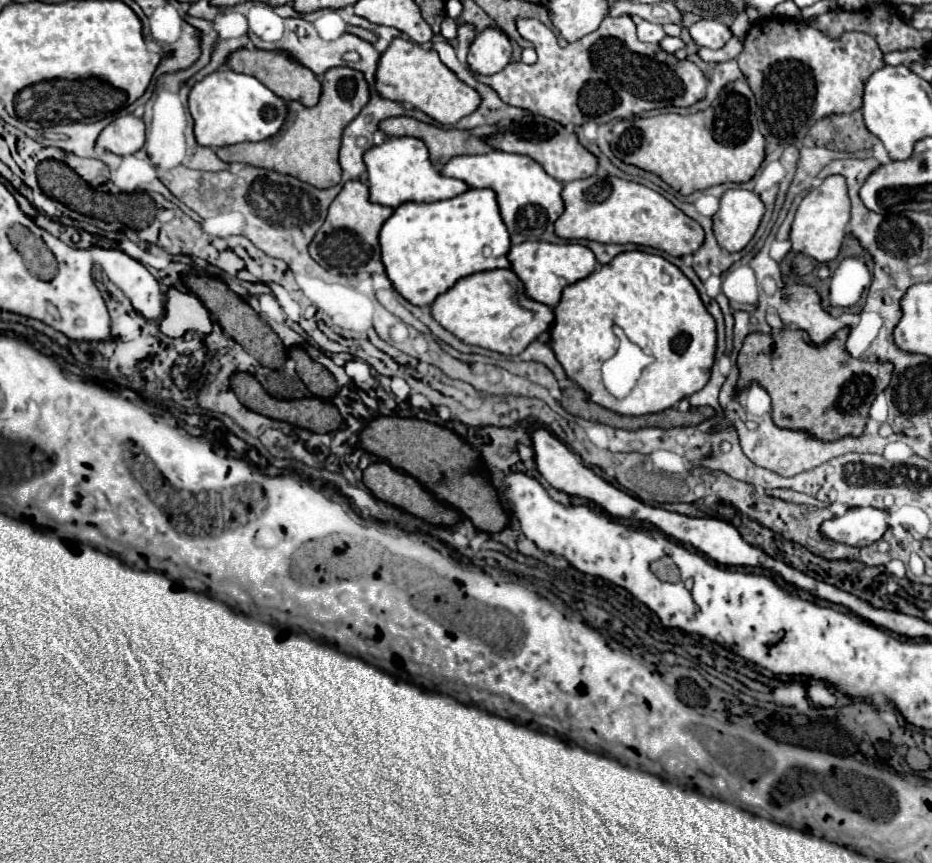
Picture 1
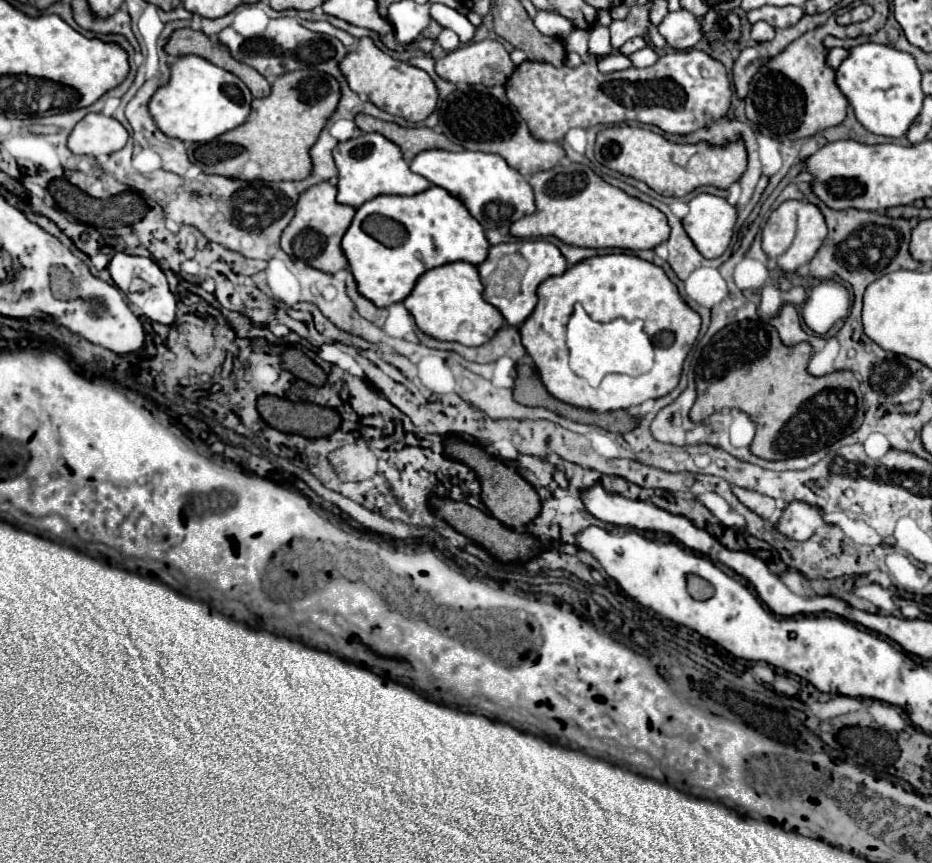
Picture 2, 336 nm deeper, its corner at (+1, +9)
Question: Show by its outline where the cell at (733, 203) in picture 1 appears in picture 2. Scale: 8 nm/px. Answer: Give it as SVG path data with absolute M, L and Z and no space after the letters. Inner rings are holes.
M701 193L689 201L689 213L683 219L687 235L703 257L721 257L733 237L737 209L723 197Z

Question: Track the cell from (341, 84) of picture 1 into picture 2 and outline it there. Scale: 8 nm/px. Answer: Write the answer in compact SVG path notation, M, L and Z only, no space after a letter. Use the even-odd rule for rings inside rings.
M299 69L281 75L271 85L271 95L253 99L249 121L223 133L209 143L187 141L189 159L209 175L235 177L243 181L301 181L313 171L309 149L315 145L321 129L335 113L341 99L339 81L331 75Z

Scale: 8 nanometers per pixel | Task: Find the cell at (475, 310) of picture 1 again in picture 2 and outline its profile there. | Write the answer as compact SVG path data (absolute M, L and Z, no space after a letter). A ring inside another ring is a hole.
M463 261L429 269L419 277L413 293L403 305L415 317L415 323L423 333L437 337L439 341L457 341L469 347L489 343L505 325L501 311L483 299L483 285L477 267Z

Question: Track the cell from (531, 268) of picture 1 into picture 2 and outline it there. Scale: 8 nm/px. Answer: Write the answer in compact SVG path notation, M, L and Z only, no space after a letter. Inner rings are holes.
M515 241L499 243L489 249L489 257L477 267L485 285L485 301L495 305L509 325L521 325L537 305L537 287L553 275L561 275L567 269L567 259L549 241Z

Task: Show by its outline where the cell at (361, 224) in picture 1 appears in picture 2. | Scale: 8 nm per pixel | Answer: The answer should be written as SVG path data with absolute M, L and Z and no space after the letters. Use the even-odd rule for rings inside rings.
M331 181L317 183L299 197L295 217L281 235L281 247L289 257L301 259L319 271L337 273L341 269L347 269L347 257L341 249L341 239L349 229L353 217L353 207L337 203L337 185L333 185Z

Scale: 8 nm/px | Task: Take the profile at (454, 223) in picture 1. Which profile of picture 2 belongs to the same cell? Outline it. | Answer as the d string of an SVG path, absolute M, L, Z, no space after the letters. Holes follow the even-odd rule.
M437 185L411 197L379 195L363 203L357 209L355 219L351 227L347 229L341 245L343 245L343 253L347 255L349 269L357 281L359 293L367 297L369 301L373 301L377 307L389 307L391 303L405 301L405 297L413 291L419 277L427 273L429 269L455 263L455 261L481 265L489 253L489 241L479 221L471 217L469 209L459 197L447 193L443 187L437 187Z

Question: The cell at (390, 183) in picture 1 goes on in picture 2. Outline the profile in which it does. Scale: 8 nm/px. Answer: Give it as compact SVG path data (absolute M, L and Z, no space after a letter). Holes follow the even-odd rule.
M361 133L359 137L339 143L333 149L333 159L339 169L337 201L343 205L361 207L379 195L417 195L431 187L425 177L409 169L401 149L381 133Z

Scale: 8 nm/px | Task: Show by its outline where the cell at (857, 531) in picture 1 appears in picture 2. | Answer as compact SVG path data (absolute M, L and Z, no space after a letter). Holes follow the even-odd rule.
M793 501L777 519L777 529L795 541L807 541L823 525L827 525L823 511L803 501Z

